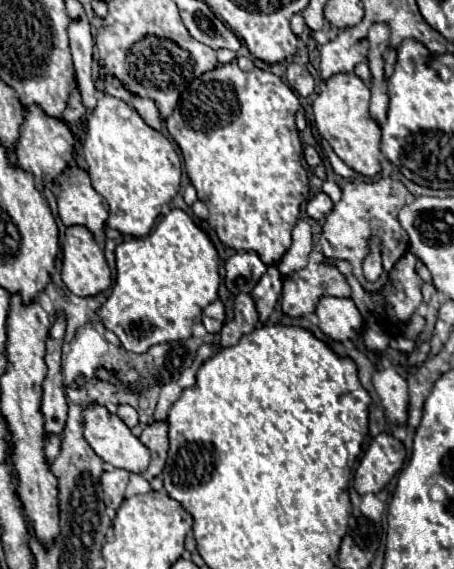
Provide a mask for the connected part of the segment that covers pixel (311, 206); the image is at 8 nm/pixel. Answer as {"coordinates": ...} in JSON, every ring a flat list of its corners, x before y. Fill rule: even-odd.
{"coordinates":[[326,193,314,195,306,205,306,213,312,219,324,219,330,211,332,211,332,199]]}

